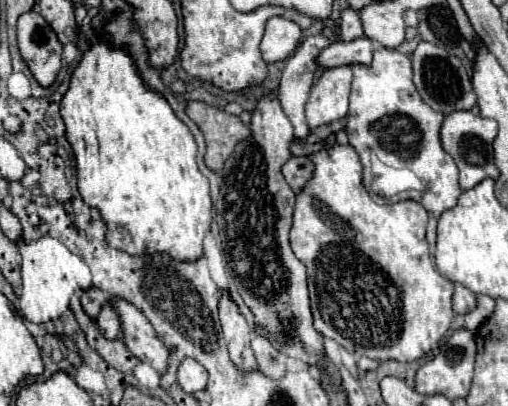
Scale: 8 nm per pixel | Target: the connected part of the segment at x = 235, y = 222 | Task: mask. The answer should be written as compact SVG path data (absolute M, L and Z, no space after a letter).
M276 95L262 97L258 101L256 111L252 113L250 121L252 137L238 143L234 153L224 165L224 185L220 187L220 195L214 203L216 207L216 223L220 227L222 245L228 257L230 273L244 303L252 309L256 317L256 333L264 335L278 351L288 357L302 359L304 363L316 367L318 361L326 355L324 351L324 337L312 325L312 311L310 311L310 297L308 297L308 283L306 283L306 267L304 263L292 253L290 249L290 227L292 227L292 213L296 203L296 193L284 181L282 165L292 157L290 145L294 141L294 127L286 113L282 111Z

